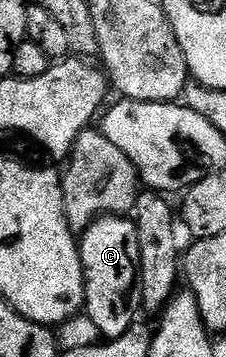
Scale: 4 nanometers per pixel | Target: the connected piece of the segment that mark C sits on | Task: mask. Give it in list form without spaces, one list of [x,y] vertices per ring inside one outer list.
[[[100,216],[82,229],[78,246],[85,282],[85,314],[93,320],[104,341],[121,338],[121,334],[136,327],[135,315],[140,315],[141,312],[141,254],[137,246],[134,219],[127,216]]]

